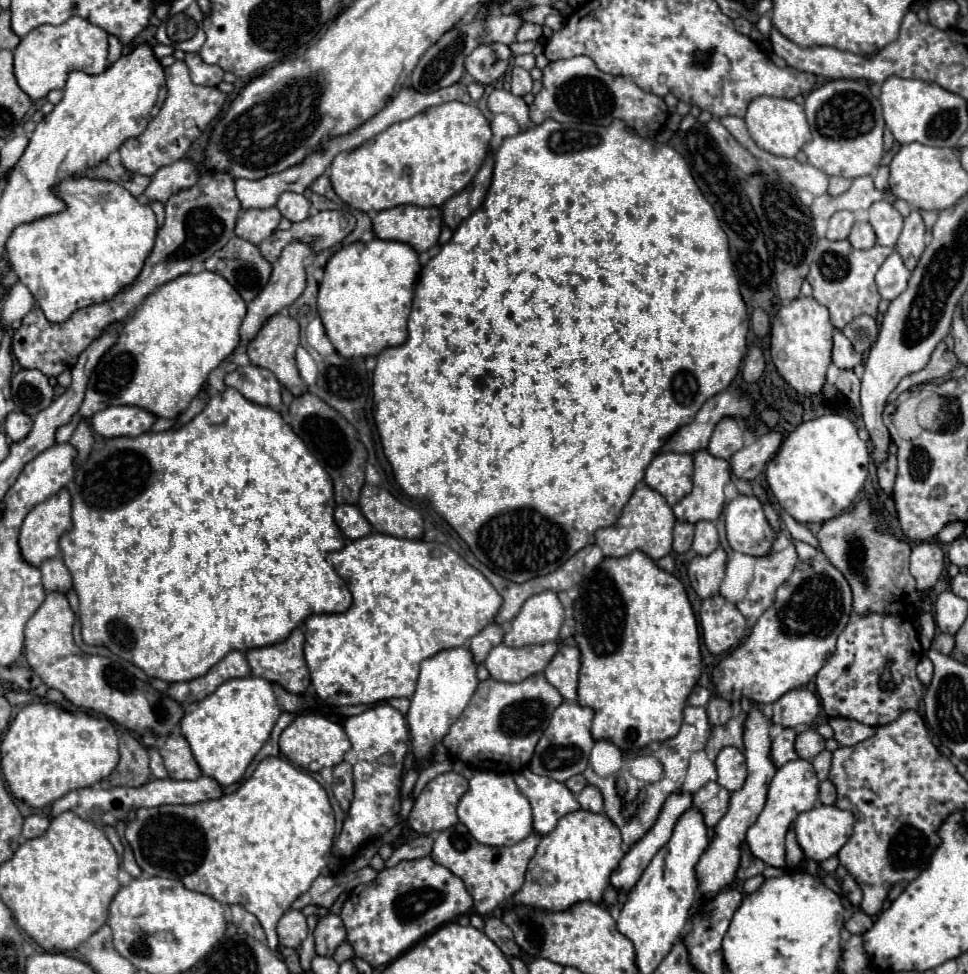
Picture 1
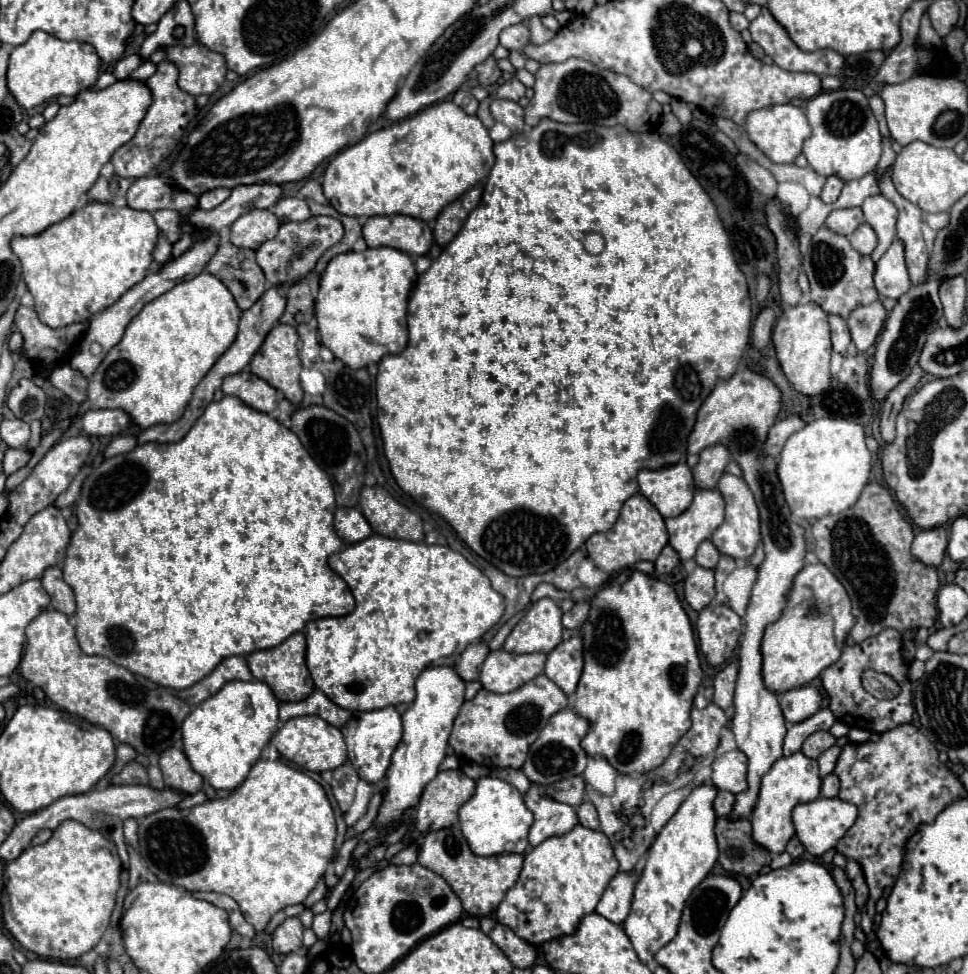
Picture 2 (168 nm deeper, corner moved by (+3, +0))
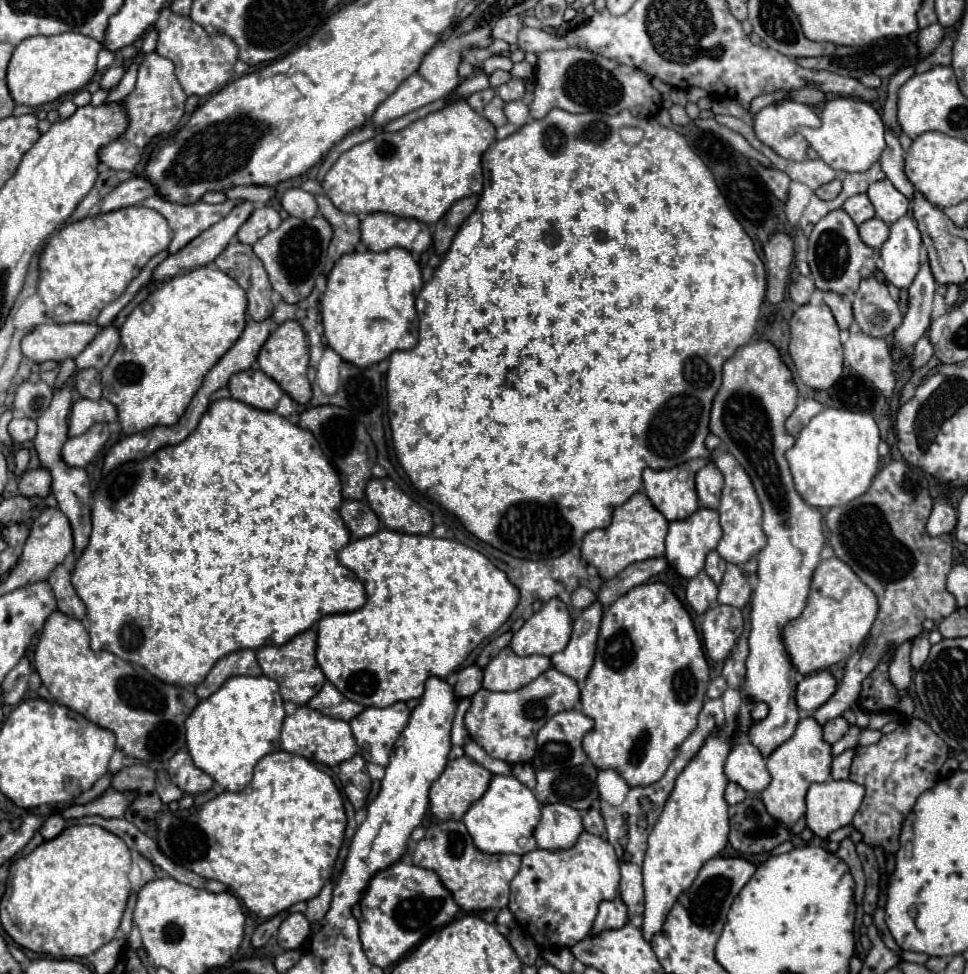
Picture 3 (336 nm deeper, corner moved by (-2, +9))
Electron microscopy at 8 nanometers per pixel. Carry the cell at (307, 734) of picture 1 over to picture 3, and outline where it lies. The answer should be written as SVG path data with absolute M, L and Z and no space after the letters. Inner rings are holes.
M298 706L298 710L294 714L286 716L284 726L282 726L280 746L286 752L292 752L292 754L298 754L298 756L304 756L308 760L316 760L316 762L322 762L328 766L334 766L334 764L340 764L340 762L352 758L358 750L348 722L324 716L318 710L312 710L308 706Z

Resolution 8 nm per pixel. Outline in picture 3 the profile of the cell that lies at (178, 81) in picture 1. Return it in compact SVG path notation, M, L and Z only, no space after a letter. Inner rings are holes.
M156 52L146 54L138 66L136 88L122 100L122 106L128 116L128 128L114 142L98 150L100 162L112 170L134 170L134 166L140 162L144 146L156 134L166 134L180 122L180 118L184 116L184 102L186 94L182 92L182 86L174 76L174 64L164 56L158 56Z

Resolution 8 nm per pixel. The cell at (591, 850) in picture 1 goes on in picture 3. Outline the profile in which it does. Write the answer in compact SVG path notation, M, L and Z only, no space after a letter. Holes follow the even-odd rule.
M582 832L578 842L562 852L548 852L548 850L532 850L522 856L520 872L514 876L510 884L510 904L518 926L526 930L540 948L572 948L578 940L584 940L594 924L598 914L598 906L602 900L614 900L618 896L618 882L620 882L620 864L614 854L614 848L608 840Z

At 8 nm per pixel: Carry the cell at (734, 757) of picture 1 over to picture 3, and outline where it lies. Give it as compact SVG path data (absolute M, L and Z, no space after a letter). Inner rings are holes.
M742 740L732 746L724 772L746 792L762 792L772 780L770 772L766 770L764 756L750 740Z

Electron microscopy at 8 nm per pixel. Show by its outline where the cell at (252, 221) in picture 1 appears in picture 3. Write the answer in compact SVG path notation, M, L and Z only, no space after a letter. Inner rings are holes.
M262 206L250 214L250 218L240 226L236 236L242 244L254 244L262 236L266 236L270 230L276 230L280 222L282 220L272 206Z

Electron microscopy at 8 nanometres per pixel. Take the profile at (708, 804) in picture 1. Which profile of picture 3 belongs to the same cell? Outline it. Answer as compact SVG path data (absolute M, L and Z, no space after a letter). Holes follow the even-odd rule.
M730 782L730 784L728 784L728 788L726 788L726 802L728 802L728 804L738 804L738 802L742 802L746 796L748 796L748 792L742 790L736 782Z

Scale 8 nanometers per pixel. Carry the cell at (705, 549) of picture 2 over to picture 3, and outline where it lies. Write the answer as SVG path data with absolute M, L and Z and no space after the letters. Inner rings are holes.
M714 550L714 552L710 552L708 554L708 558L706 558L706 574L716 582L716 584L720 584L720 580L722 580L722 576L724 576L724 570L726 570L726 562L718 556L718 552Z

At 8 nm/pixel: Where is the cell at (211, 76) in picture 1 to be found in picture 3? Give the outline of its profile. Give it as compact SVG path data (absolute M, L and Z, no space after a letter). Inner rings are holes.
M164 8L156 20L158 46L156 54L174 62L178 82L182 84L186 96L204 98L220 88L224 88L234 76L234 62L238 60L238 46L228 36L208 36L202 26L194 24L190 18L178 16Z

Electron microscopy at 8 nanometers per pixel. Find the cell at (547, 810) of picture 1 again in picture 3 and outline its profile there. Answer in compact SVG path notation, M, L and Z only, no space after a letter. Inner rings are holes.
M542 804L542 818L534 830L538 848L558 852L572 848L584 832L580 812L566 804Z

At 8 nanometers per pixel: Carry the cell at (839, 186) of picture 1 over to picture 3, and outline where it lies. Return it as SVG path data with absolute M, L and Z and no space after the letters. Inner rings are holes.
M832 180L832 182L824 184L822 188L818 188L816 196L820 200L832 200L832 198L836 198L840 194L840 190L842 190L842 182L840 180Z

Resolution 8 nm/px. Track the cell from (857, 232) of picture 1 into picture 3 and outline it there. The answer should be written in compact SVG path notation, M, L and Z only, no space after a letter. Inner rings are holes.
M870 218L870 220L862 222L858 226L858 230L860 230L862 242L866 246L870 246L870 248L878 250L888 240L888 224L882 222L882 220L878 220L878 218Z

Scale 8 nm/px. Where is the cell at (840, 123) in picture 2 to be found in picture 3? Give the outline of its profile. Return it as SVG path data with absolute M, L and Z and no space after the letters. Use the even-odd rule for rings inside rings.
M860 98L826 100L820 112L820 120L820 128L804 128L802 134L818 152L818 156L834 170L866 172L874 162L878 162L882 150L886 148L884 124L880 114Z

